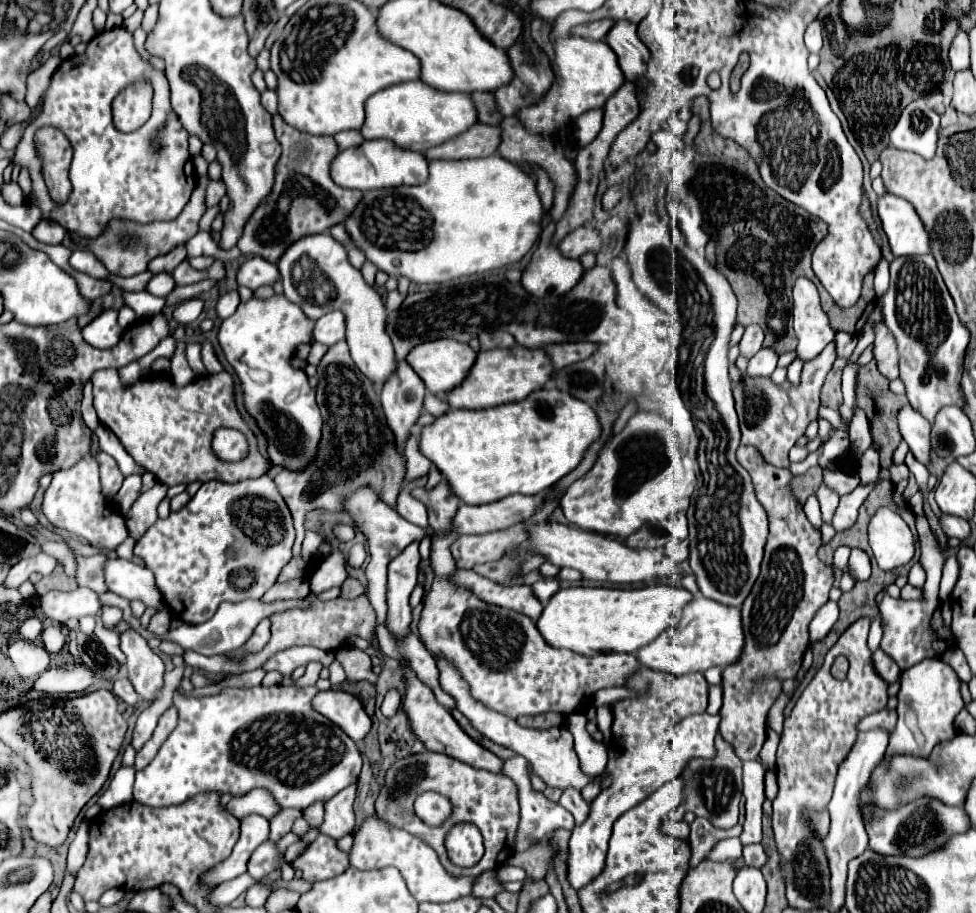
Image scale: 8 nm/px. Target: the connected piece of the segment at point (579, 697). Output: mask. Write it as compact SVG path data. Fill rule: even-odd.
M457 534L433 538L431 566L435 570L435 582L433 582L431 592L425 596L423 612L421 612L417 628L419 628L419 636L421 636L425 650L433 658L445 658L459 670L461 678L469 684L469 692L473 694L473 700L513 720L517 720L519 716L537 716L545 712L557 712L557 714L571 716L587 708L597 690L611 688L611 686L625 686L627 678L637 674L641 664L637 662L633 654L611 652L611 654L597 654L593 658L587 658L587 656L579 656L569 650L555 650L545 644L545 640L537 632L537 626L531 618L519 612L507 610L507 608L481 602L469 590L457 588L453 582L449 582L449 574L453 574L453 568L457 568L449 552L449 546L455 542L455 538Z

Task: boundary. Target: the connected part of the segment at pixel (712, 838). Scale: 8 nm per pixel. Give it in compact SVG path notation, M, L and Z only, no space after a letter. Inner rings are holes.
M695 818L690 824L690 835L688 837L691 846L691 858L689 866L696 867L707 858L707 854L713 850L713 846L725 838L739 836L742 832L742 825L737 824L731 830L717 830L709 820Z

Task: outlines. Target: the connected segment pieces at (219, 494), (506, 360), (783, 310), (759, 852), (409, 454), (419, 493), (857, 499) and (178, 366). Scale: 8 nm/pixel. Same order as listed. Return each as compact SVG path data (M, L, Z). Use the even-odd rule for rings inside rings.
M271 478L243 480L227 484L221 480L205 482L185 508L171 512L169 518L157 520L141 540L137 540L133 554L143 558L147 568L155 574L155 584L161 590L163 602L171 616L187 624L203 624L209 620L221 602L241 602L245 598L259 600L277 580L281 568L291 560L295 542L295 528L285 500ZM253 540L281 540L273 546L261 546Z
M513 346L509 350L481 350L477 354L473 370L469 370L469 378L465 378L465 382L461 382L457 390L445 394L443 400L449 404L449 408L469 408L469 410L517 402L527 398L533 390L543 388L545 382L551 378L551 372L553 368L549 356L539 348Z
M706 97L691 100L690 107L693 115L701 118L701 130L695 136L695 176L689 180L689 188L701 204L701 228L715 242L715 266L729 280L739 300L737 324L759 324L765 330L765 348L773 348L777 354L781 354L781 350L795 350L797 340L791 326L791 288L799 276L805 276L817 284L821 306L829 316L831 328L835 332L849 332L857 336L867 320L867 314L875 306L874 271L864 277L859 302L847 310L841 310L811 270L813 248L825 238L827 224L803 208L787 202L763 184L751 154L737 142L719 136L711 128ZM773 316L783 322L781 334L769 328L769 318Z
M753 844L753 846L743 846L743 860L747 866L755 866L761 868L767 862L767 854L763 850L761 844Z
M409 436L407 444L405 444L405 448L403 448L403 454L405 454L405 468L407 468L407 470L405 470L405 484L429 474L431 462L419 452L419 448L417 448L417 438L415 438L415 436Z
M441 482L437 488L431 492L423 488L413 488L411 496L421 500L429 512L429 526L433 530L449 530L451 528L451 518L459 508L457 496L451 492L447 482Z
M857 486L851 494L841 496L839 506L837 506L835 516L832 519L832 525L836 532L843 532L843 530L847 530L847 528L851 528L855 524L857 510L863 504L863 500L867 498L867 494L869 494L871 488L873 486Z
M177 340L177 342L175 342L175 352L173 352L173 356L171 356L171 380L173 380L173 384L179 386L179 388L187 386L187 384L193 382L193 378L195 378L193 370L191 370L189 364L187 364L185 348L187 348L187 342L185 342L185 340Z

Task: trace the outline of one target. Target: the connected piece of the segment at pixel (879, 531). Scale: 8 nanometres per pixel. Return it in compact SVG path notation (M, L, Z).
M879 508L869 522L869 546L881 570L907 564L915 552L915 540L903 518L891 508Z

